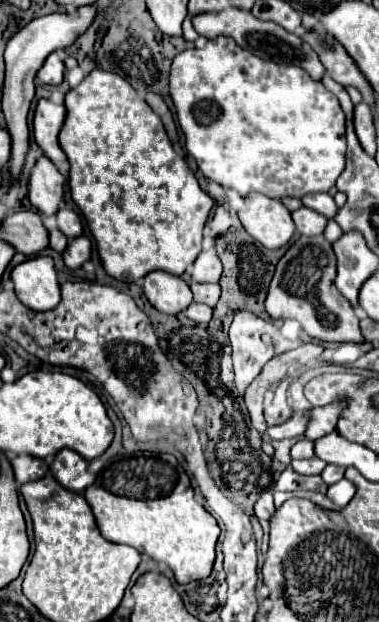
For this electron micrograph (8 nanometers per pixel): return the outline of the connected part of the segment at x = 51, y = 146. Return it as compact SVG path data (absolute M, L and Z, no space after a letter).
M39 99L35 119L33 119L33 137L35 137L35 143L41 147L41 151L53 163L61 163L67 159L57 141L63 121L65 121L65 105Z

